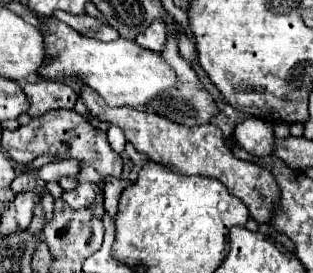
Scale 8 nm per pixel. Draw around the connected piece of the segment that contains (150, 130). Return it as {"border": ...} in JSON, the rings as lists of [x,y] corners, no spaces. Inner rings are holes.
{"border":[[[80,82],[80,86],[82,86],[80,100],[86,104],[86,108],[92,114],[96,114],[100,120],[108,120],[114,126],[122,128],[126,140],[132,142],[138,152],[146,154],[146,158],[160,162],[160,164],[168,164],[180,174],[204,174],[204,176],[218,178],[230,190],[232,196],[240,198],[248,206],[250,216],[256,222],[266,224],[270,220],[270,208],[274,204],[278,204],[278,196],[280,196],[272,172],[266,168],[260,170],[260,166],[254,162],[244,162],[244,160],[234,158],[234,154],[226,146],[224,134],[218,126],[202,124],[202,126],[186,128],[186,126],[170,122],[168,118],[162,118],[154,112],[144,112],[144,110],[130,108],[130,106],[112,108],[112,106],[106,106],[102,96],[96,94],[94,90],[90,90],[84,82]]]}

